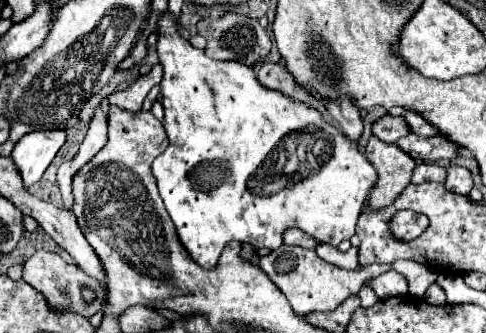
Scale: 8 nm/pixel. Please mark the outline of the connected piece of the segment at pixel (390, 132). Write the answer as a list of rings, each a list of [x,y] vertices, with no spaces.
[[[386,114],[386,116],[382,116],[380,120],[374,122],[372,134],[382,138],[384,142],[396,142],[402,136],[408,136],[410,128],[408,128],[408,122],[406,122],[404,116],[390,116],[390,114]]]

